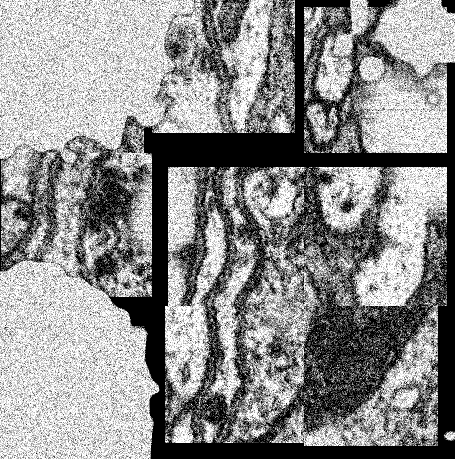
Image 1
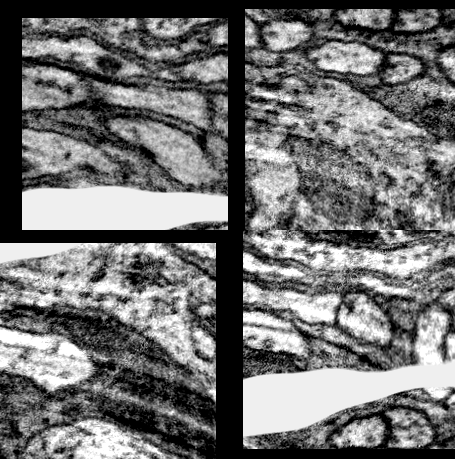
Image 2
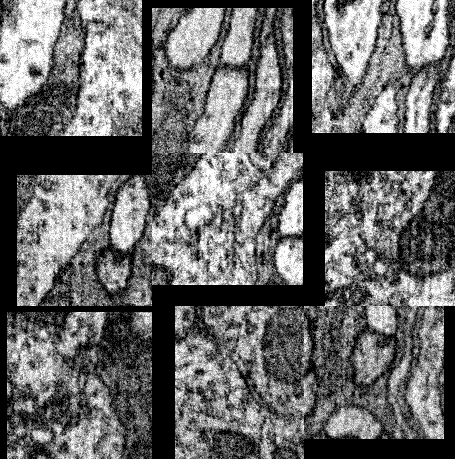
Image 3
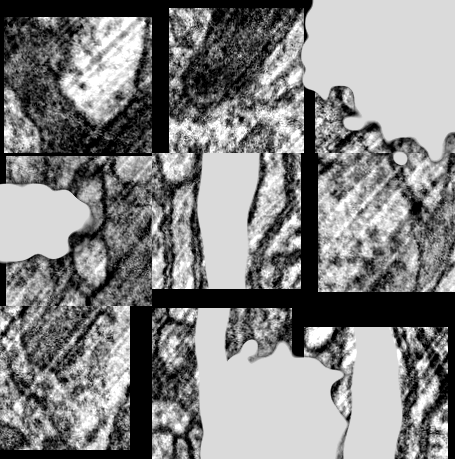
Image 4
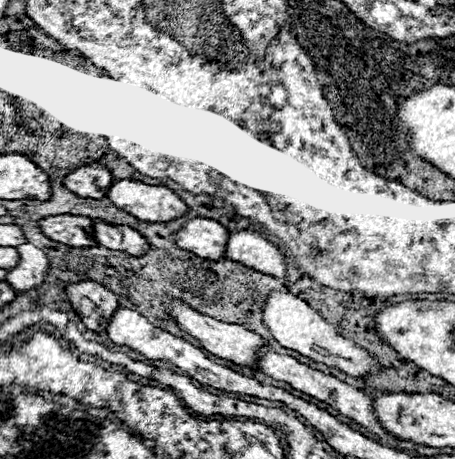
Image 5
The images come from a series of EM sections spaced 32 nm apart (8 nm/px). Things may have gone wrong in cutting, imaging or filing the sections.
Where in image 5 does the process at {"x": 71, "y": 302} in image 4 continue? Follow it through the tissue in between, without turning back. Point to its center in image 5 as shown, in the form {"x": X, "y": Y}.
{"x": 146, "y": 203}

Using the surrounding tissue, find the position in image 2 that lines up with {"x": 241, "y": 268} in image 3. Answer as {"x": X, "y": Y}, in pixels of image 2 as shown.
{"x": 286, "y": 78}

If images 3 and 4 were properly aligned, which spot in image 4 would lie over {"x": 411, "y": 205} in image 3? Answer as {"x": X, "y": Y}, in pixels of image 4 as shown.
{"x": 193, "y": 42}

